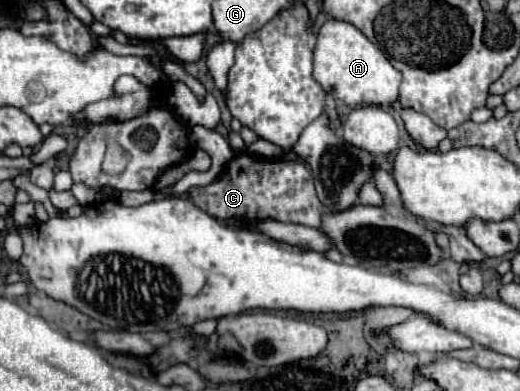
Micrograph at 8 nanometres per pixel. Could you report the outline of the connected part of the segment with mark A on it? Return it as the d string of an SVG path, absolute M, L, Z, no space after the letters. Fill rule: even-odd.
M326 20L318 30L314 48L314 80L336 100L346 106L376 104L388 108L398 100L402 74L388 62L388 58L350 22Z

